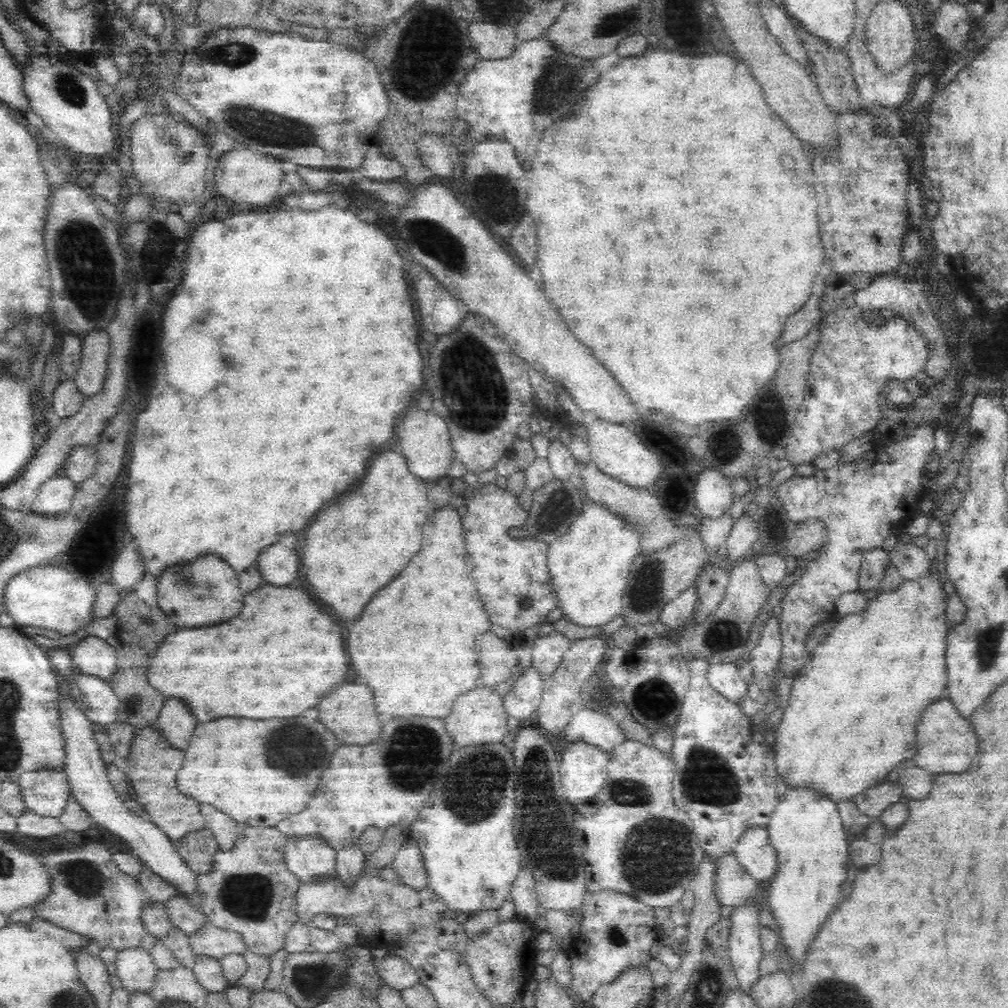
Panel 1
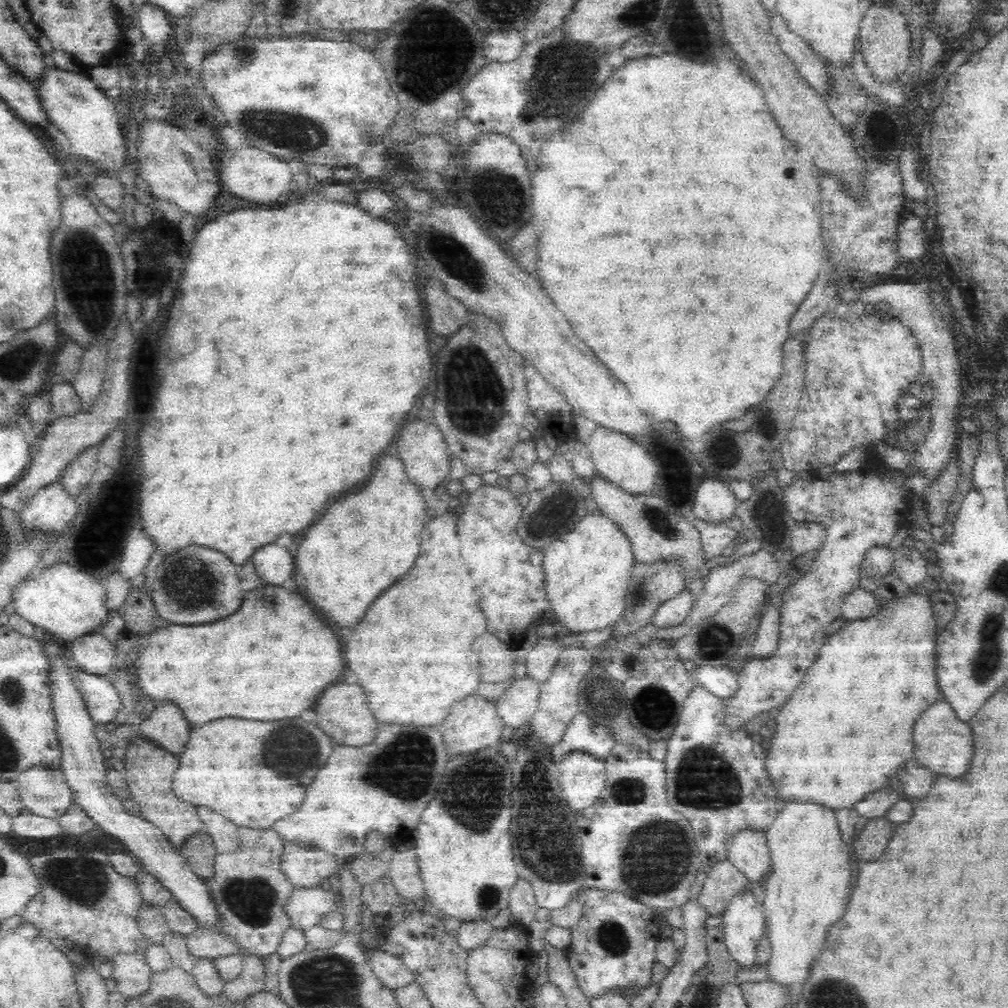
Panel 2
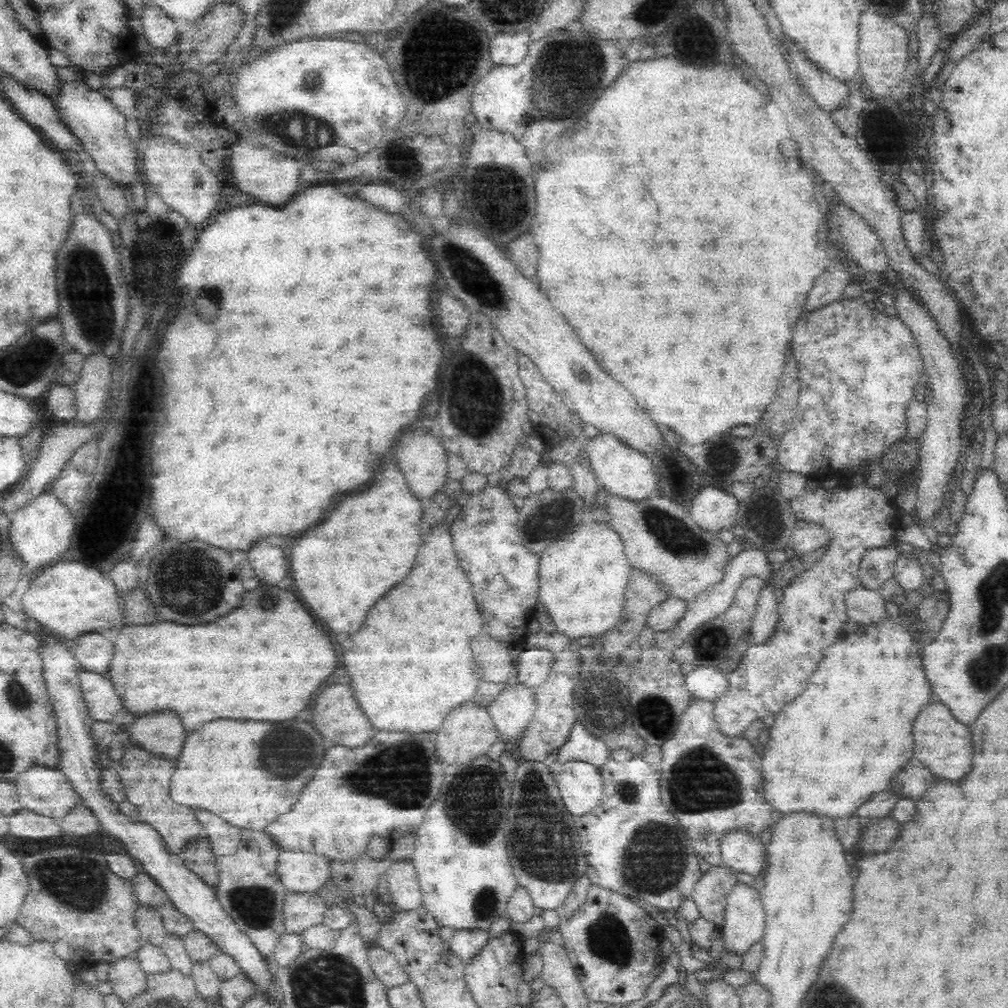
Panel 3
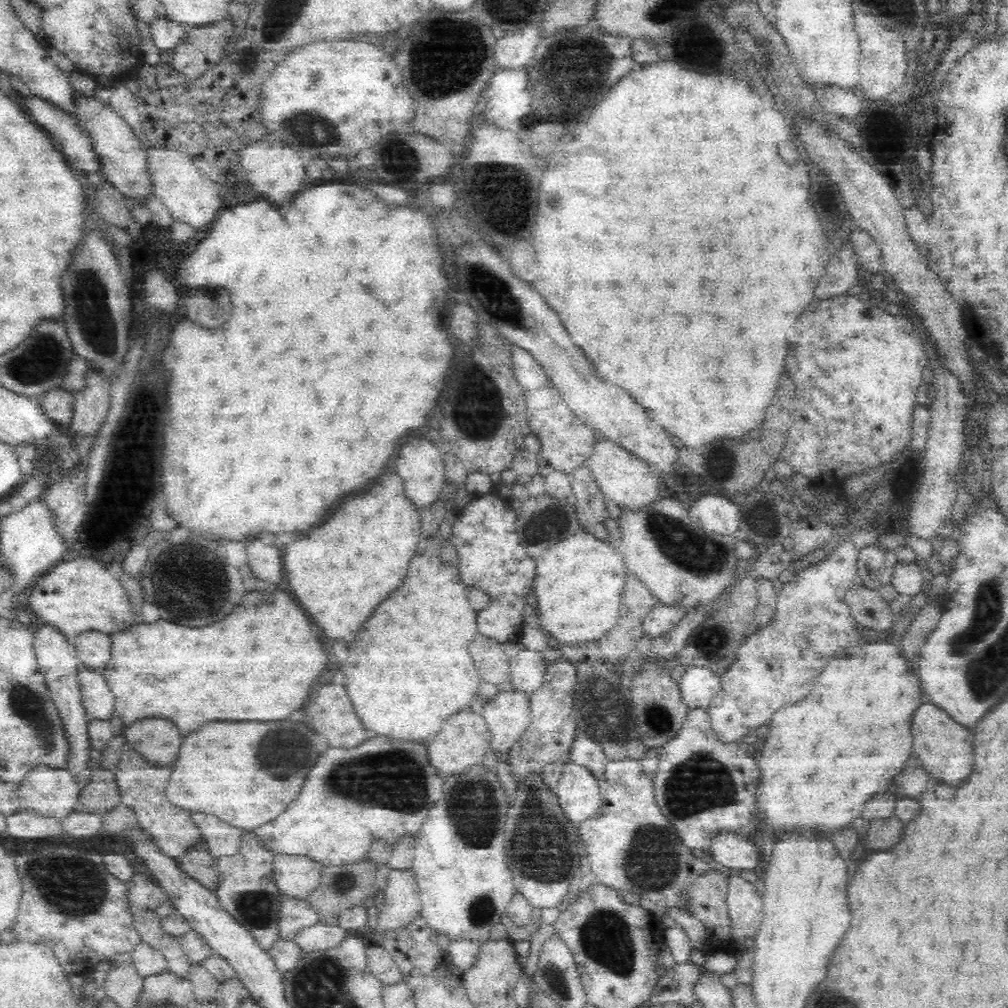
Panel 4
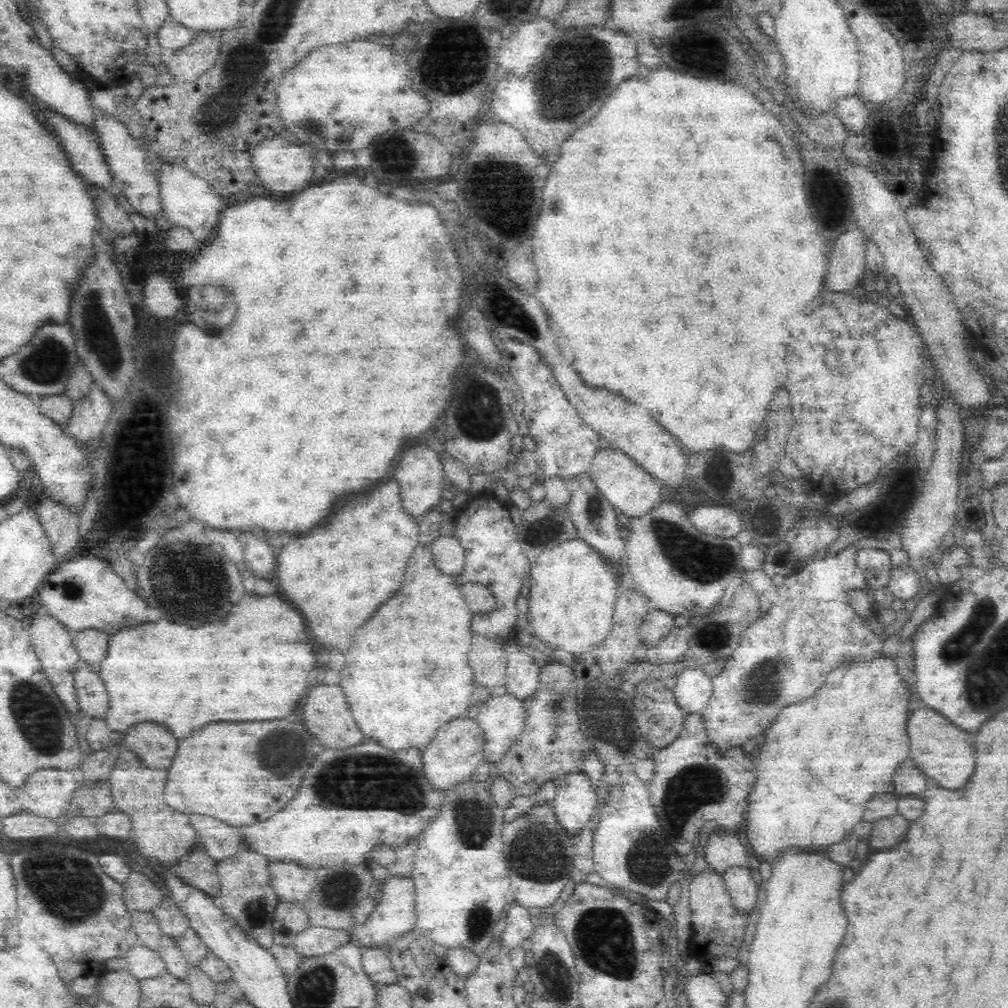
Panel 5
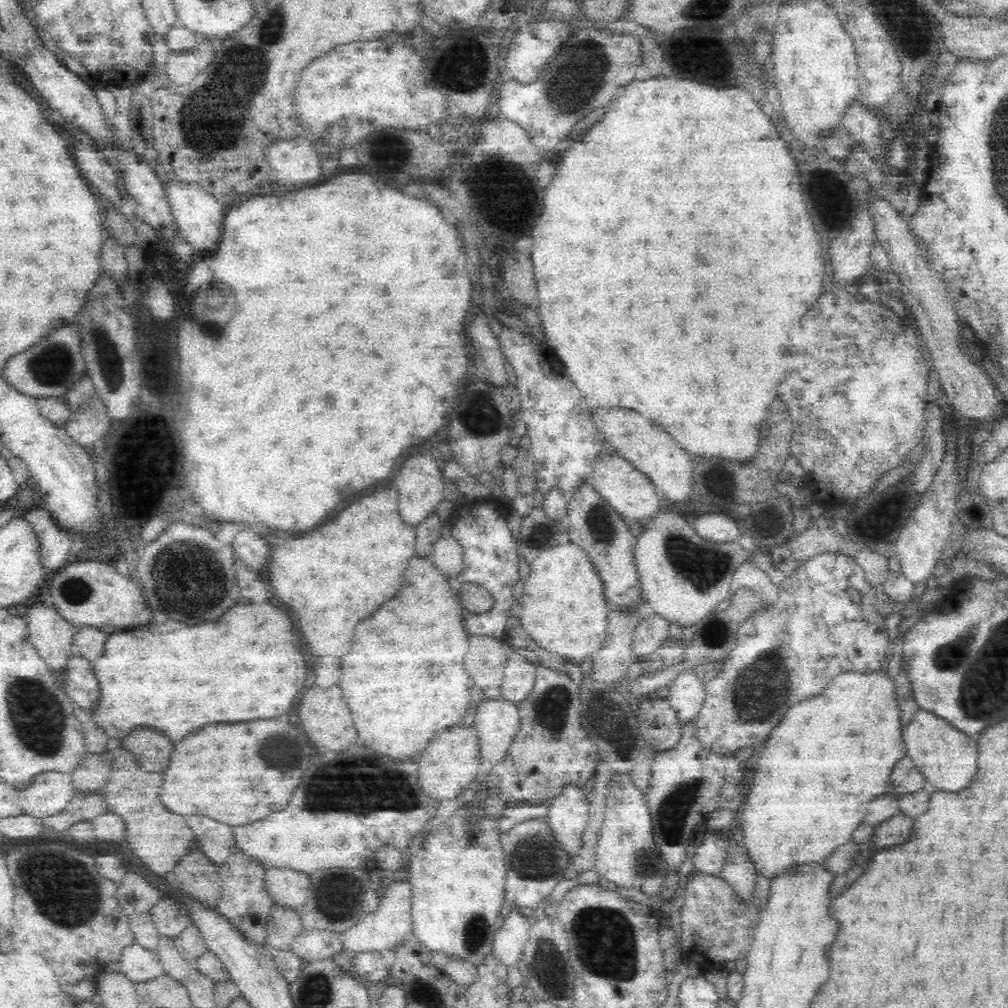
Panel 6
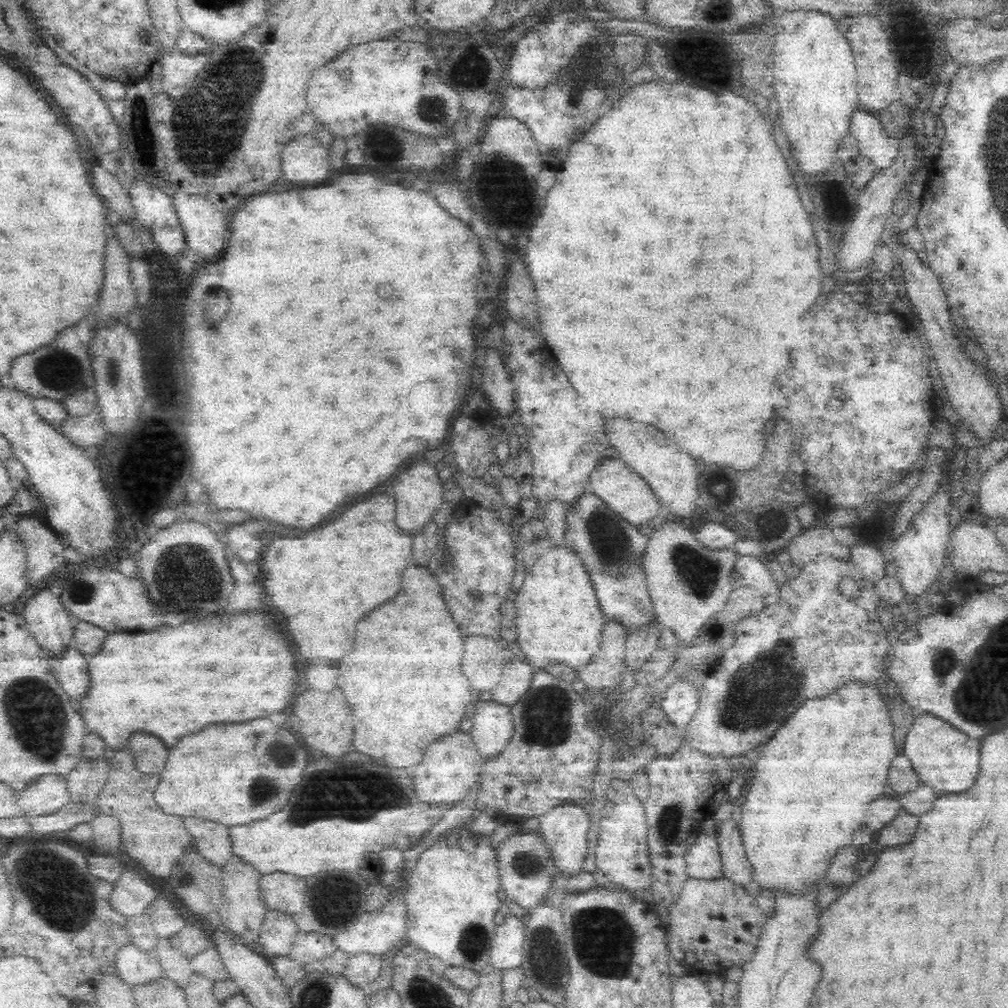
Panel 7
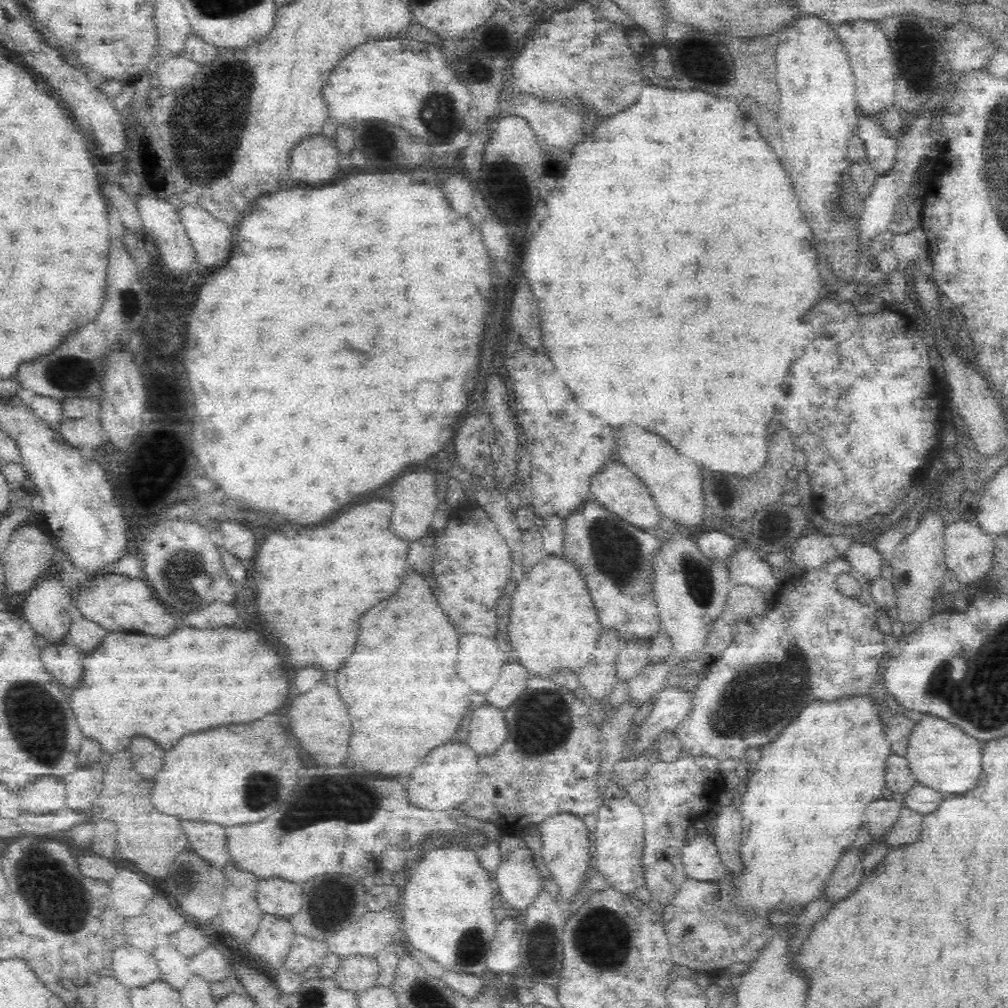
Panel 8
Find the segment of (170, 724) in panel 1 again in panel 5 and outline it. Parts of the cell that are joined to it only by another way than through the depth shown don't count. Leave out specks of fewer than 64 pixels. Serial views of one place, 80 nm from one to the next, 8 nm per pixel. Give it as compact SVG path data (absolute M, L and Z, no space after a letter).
M138 724L124 736L123 751L130 751L140 758L146 768L168 768L174 756L176 738L156 724Z

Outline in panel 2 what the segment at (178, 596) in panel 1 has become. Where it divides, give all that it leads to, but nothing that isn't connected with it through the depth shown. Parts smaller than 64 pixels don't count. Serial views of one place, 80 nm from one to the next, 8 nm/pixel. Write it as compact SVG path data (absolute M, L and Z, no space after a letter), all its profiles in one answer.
M188 544L188 546L176 548L174 552L166 554L156 564L154 580L144 588L147 589L153 604L165 622L183 625L208 623L210 620L224 618L242 604L242 594L245 593L245 590L241 587L238 571L239 564L234 562L225 552L208 548L204 544Z

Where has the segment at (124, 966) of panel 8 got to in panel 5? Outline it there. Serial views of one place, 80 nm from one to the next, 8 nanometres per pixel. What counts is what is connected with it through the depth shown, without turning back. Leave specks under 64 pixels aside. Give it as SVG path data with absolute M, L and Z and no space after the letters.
M135 943L124 952L127 968L133 979L137 981L153 979L166 973L164 961L157 951Z

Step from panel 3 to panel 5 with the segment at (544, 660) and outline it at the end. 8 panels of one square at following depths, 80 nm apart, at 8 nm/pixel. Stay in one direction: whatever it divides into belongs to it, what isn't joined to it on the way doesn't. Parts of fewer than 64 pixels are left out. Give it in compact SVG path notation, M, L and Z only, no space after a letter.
M510 645L505 666L504 694L524 701L532 695L538 682L539 665L528 656Z

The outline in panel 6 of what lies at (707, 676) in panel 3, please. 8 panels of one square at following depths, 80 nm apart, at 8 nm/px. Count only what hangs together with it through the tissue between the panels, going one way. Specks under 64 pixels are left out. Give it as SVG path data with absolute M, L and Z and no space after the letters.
M689 670L677 676L668 688L665 700L681 728L690 725L702 707L702 700L705 698L703 682L702 676Z

